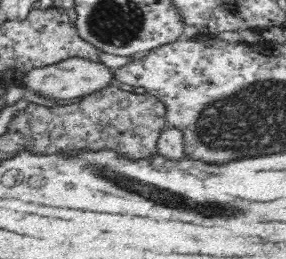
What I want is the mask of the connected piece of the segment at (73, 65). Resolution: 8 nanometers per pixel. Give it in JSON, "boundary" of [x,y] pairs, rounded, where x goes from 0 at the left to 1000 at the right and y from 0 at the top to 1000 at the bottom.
{"boundary":[[[262,216],[178,255],[115,266],[73,297],[70,320],[94,328],[98,344],[129,367],[157,367],[168,378],[255,382],[339,359],[339,351],[381,336],[388,313],[399,313],[399,278],[367,243]]]}

